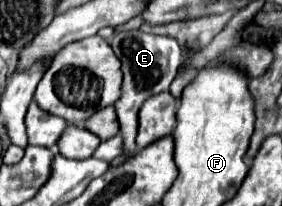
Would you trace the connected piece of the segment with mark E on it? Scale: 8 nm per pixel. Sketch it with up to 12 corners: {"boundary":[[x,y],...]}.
{"boundary":[[140,31],[108,39],[122,63],[116,101],[124,153],[136,151],[142,103],[182,63],[176,39]]}

